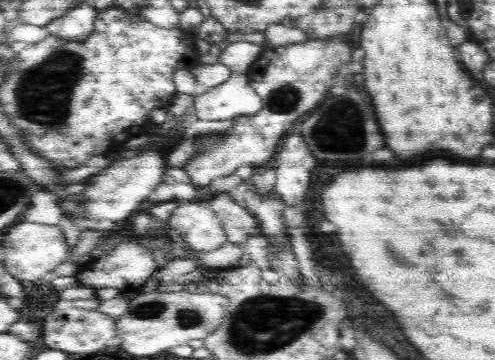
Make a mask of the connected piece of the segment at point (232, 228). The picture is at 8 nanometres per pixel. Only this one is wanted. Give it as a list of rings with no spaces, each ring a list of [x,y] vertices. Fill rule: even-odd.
[[[226,194],[214,196],[210,200],[210,208],[222,220],[223,227],[226,228],[227,240],[232,243],[242,244],[244,240],[240,240],[240,238],[248,238],[250,230],[254,230],[258,226],[256,220],[248,214],[248,209],[238,206],[238,203]]]

